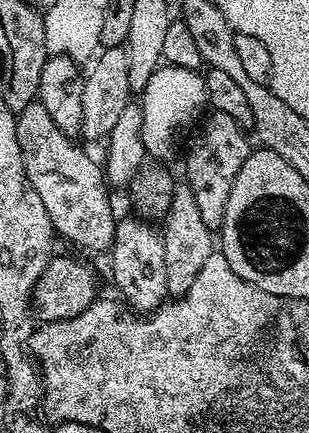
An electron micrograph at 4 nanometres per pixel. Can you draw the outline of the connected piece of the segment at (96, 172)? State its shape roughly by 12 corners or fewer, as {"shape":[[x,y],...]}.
{"shape":[[38,100],[17,113],[23,168],[53,231],[109,251],[101,163]]}

